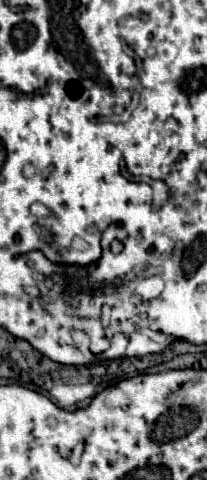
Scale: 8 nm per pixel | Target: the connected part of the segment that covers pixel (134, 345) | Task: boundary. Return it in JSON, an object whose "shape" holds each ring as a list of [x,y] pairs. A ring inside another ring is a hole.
{"shape":[[[134,333],[128,337],[128,347],[126,347],[126,355],[128,357],[142,357],[151,353],[159,353],[159,344],[140,335],[140,333]]]}

